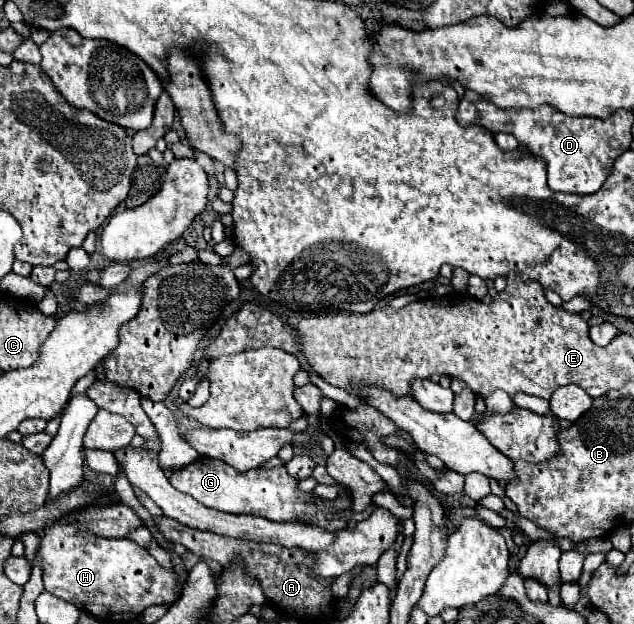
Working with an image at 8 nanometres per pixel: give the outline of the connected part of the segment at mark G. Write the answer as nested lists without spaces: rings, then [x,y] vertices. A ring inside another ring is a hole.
[[[198,457],[190,467],[182,467],[182,471],[174,471],[170,475],[170,483],[174,489],[192,495],[198,503],[226,511],[226,513],[248,513],[248,515],[260,515],[270,521],[296,521],[298,515],[312,517],[316,525],[328,529],[328,531],[340,531],[348,523],[344,517],[340,517],[340,511],[328,509],[328,507],[316,507],[314,499],[316,495],[312,491],[304,493],[298,491],[298,479],[290,477],[286,467],[274,467],[268,471],[262,469],[250,469],[250,471],[236,471],[228,463],[222,463],[218,459],[206,459]]]

